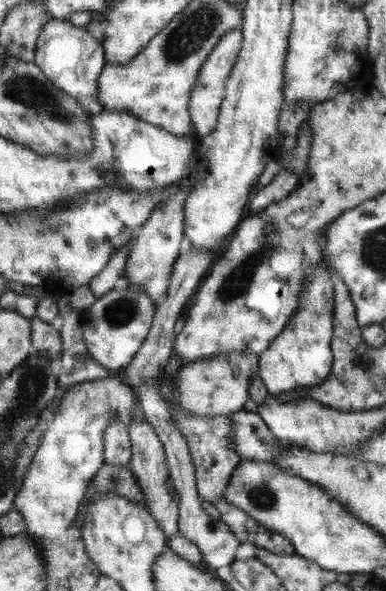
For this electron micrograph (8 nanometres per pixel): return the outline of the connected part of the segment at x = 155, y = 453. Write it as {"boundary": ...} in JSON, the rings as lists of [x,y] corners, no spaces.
{"boundary":[[[140,409],[131,414],[129,437],[132,451],[129,467],[133,470],[134,476],[137,478],[137,483],[143,490],[143,495],[145,496],[144,508],[154,517],[158,526],[161,526],[167,538],[167,546],[178,556],[194,563],[199,569],[210,569],[203,562],[203,554],[193,541],[189,538],[184,538],[178,533],[178,501],[172,498],[172,493],[169,491],[169,470],[163,444]]]}

